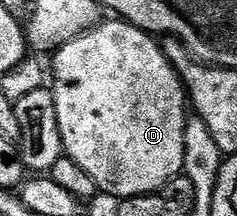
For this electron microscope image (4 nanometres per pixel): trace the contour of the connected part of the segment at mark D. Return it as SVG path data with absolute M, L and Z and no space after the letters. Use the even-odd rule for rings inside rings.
M122 20L111 21L115 22L104 21L87 34L81 35L77 40L73 40L62 46L61 49L54 51L55 86L53 85L53 93L57 104L57 124L61 132L66 157L77 160L77 164L81 164L81 168L85 168L85 172L89 172L89 176L93 176L93 180L99 185L100 191L104 195L106 193L112 194L115 200L122 200L157 192L163 186L169 185L174 178L183 174L185 128L189 117L189 99L187 97L187 87L184 86L182 78L175 71L175 65L167 59L167 54L160 43L147 31L139 30L129 22Z

